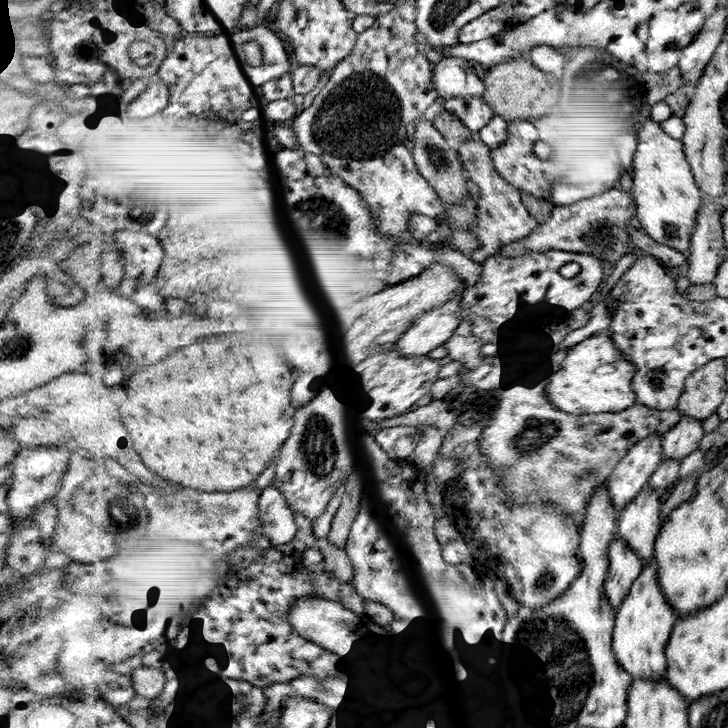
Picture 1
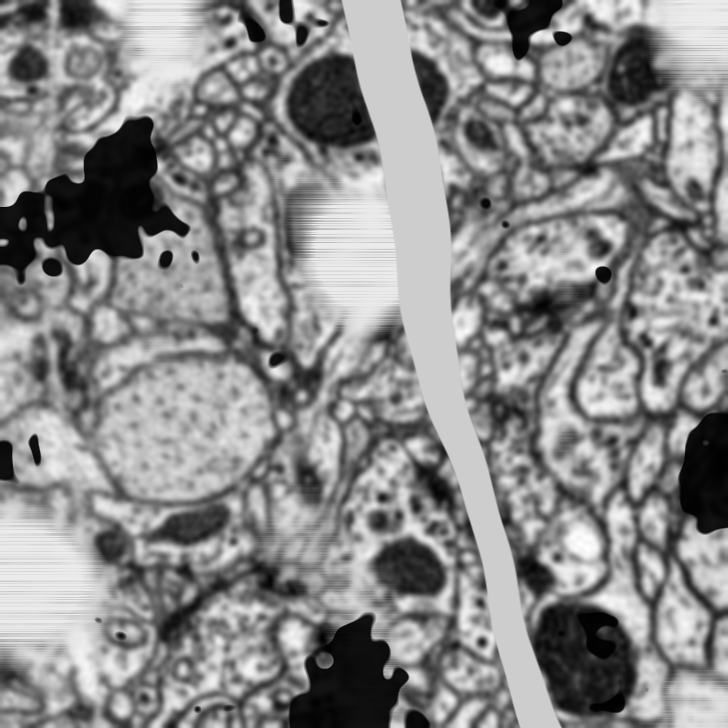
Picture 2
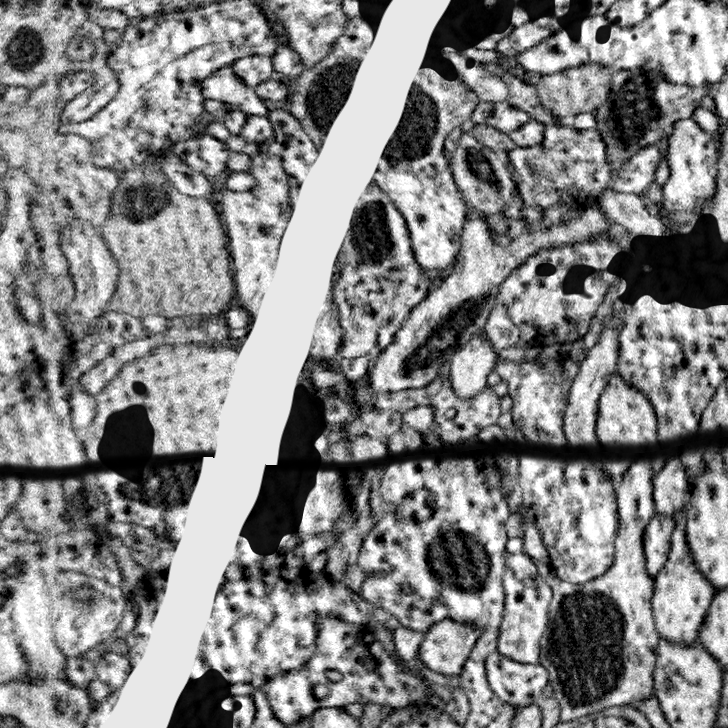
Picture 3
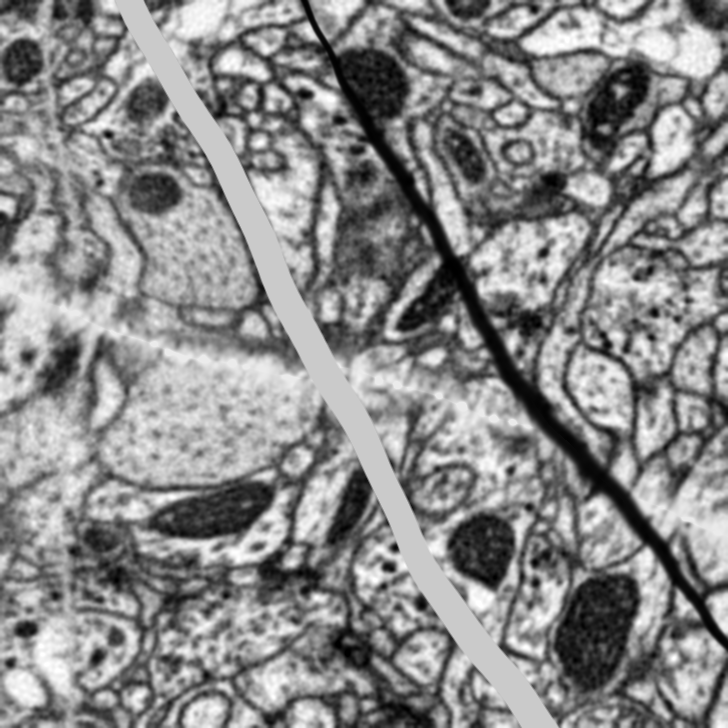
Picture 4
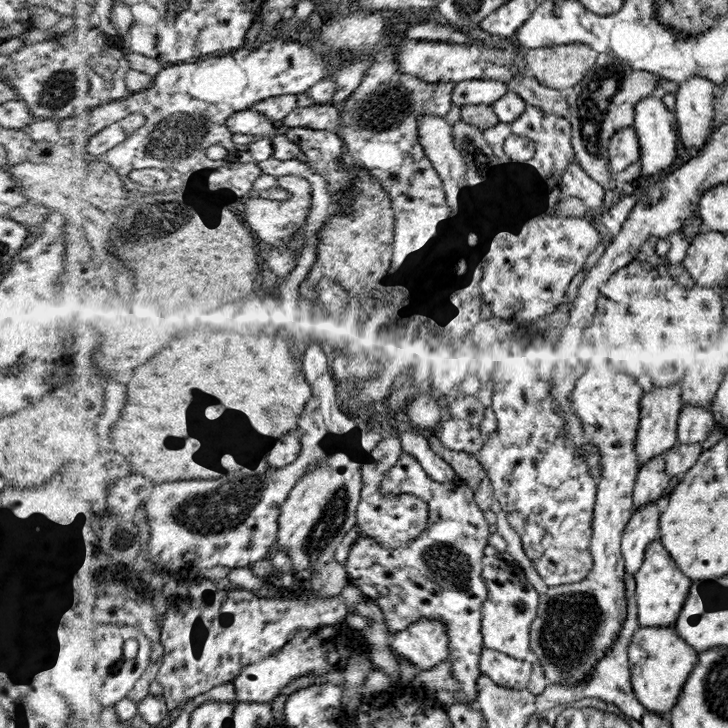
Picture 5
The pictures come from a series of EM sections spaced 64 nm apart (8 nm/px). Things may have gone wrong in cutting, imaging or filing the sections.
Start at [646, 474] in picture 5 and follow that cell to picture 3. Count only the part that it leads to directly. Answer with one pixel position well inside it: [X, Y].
[670, 487]

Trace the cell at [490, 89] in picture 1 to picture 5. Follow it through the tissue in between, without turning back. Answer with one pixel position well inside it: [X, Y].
[558, 69]

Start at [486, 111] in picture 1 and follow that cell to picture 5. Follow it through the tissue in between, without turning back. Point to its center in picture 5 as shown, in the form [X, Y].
[478, 92]

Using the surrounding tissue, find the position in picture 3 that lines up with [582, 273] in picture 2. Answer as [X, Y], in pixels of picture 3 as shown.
[578, 307]

